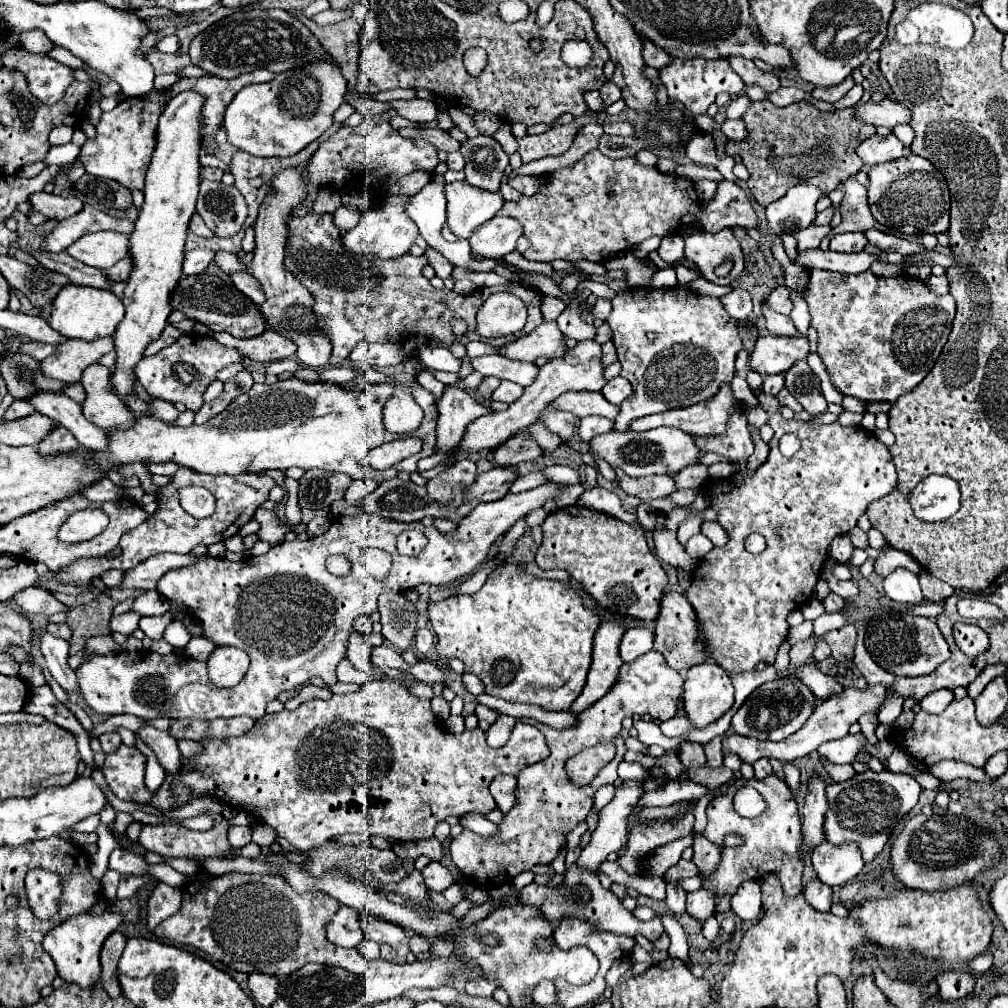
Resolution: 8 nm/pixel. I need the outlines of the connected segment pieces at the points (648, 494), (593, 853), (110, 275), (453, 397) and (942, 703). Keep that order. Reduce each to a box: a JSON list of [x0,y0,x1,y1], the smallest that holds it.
[[613,469,677,501],[577,779,647,873],[105,257,131,283],[437,385,491,453],[919,689,953,713]]

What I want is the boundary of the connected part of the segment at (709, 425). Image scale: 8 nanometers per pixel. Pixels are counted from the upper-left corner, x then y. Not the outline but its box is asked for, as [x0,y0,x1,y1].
[631,383,743,437]

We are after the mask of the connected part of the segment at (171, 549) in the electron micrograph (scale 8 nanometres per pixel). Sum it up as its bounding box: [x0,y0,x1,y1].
[35,467,275,587]

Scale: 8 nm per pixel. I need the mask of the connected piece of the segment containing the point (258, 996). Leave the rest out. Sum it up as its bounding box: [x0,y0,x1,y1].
[249,973,279,1007]

